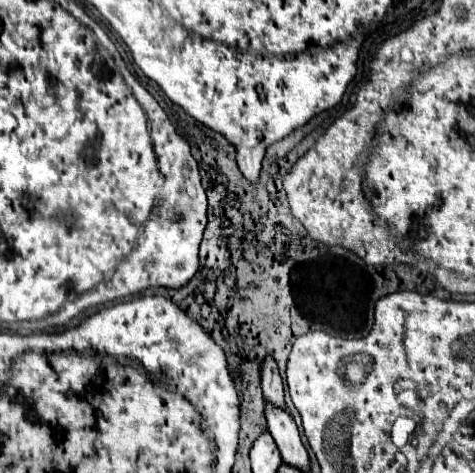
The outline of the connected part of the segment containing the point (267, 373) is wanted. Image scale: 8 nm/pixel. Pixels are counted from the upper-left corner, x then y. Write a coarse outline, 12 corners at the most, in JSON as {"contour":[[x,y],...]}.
{"contour":[[271,355],[261,363],[267,401],[285,407],[283,383]]}

